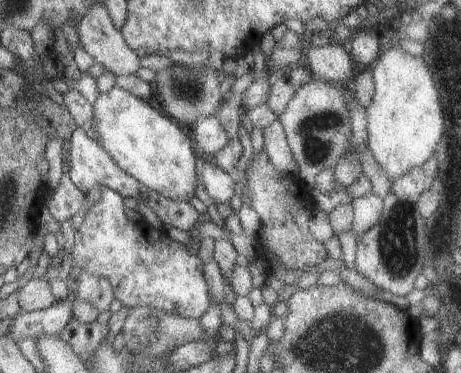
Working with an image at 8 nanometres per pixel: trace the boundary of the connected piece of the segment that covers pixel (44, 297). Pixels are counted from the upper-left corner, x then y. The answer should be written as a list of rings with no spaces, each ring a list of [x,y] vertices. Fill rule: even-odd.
[[[27,277],[17,288],[16,310],[21,312],[47,308],[53,301],[49,283],[43,278]]]

